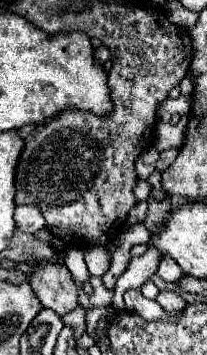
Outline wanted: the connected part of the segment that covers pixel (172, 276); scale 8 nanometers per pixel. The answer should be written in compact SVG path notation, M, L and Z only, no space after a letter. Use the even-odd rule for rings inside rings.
M166 257L166 259L162 259L162 263L160 263L156 275L162 277L164 281L168 281L168 283L178 283L184 273L182 273L182 269L178 267L178 263L174 263L174 259Z

